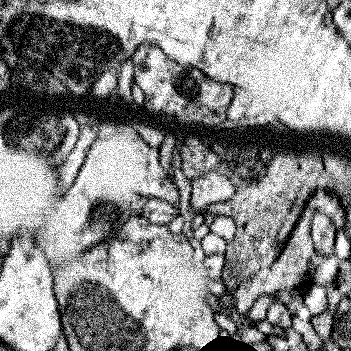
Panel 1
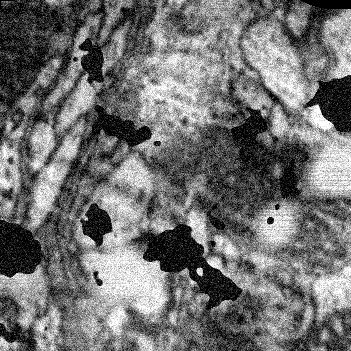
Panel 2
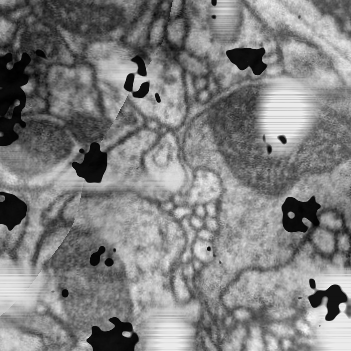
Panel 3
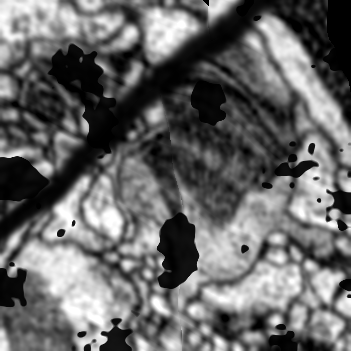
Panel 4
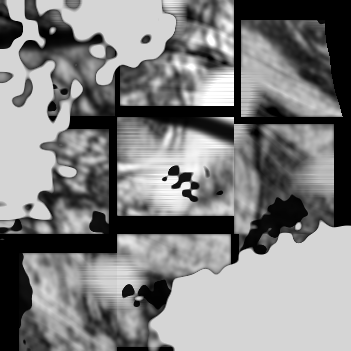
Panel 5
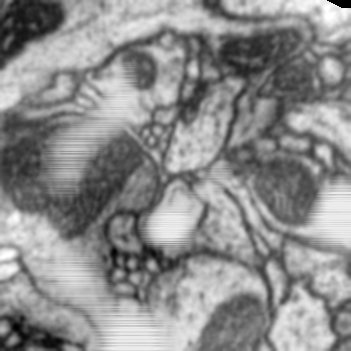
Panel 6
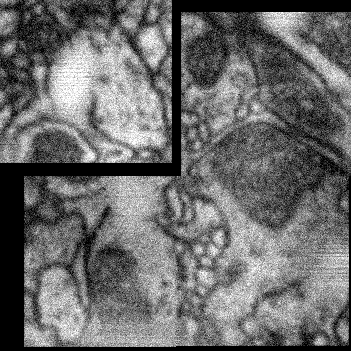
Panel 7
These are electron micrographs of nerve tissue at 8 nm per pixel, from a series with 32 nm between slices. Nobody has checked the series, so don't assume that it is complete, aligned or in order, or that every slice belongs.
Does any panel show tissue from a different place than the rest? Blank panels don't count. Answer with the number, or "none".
2

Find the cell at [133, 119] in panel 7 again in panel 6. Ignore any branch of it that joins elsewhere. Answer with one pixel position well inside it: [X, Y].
[195, 138]

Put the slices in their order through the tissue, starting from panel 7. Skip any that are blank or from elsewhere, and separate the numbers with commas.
7, 4, 3, 6, 5, 1

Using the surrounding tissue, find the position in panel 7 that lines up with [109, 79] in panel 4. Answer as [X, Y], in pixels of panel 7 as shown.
[112, 6]

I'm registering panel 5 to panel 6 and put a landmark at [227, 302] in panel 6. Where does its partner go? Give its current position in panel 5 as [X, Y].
[301, 147]

